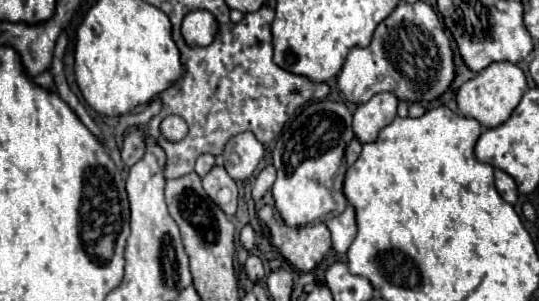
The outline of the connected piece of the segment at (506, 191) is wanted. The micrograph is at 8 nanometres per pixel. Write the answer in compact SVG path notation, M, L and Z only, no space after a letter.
M495 170L495 186L497 186L497 190L499 190L499 194L503 196L503 200L507 200L509 204L515 204L517 202L517 184L515 184L515 180L507 174L507 172L503 172L503 170Z

